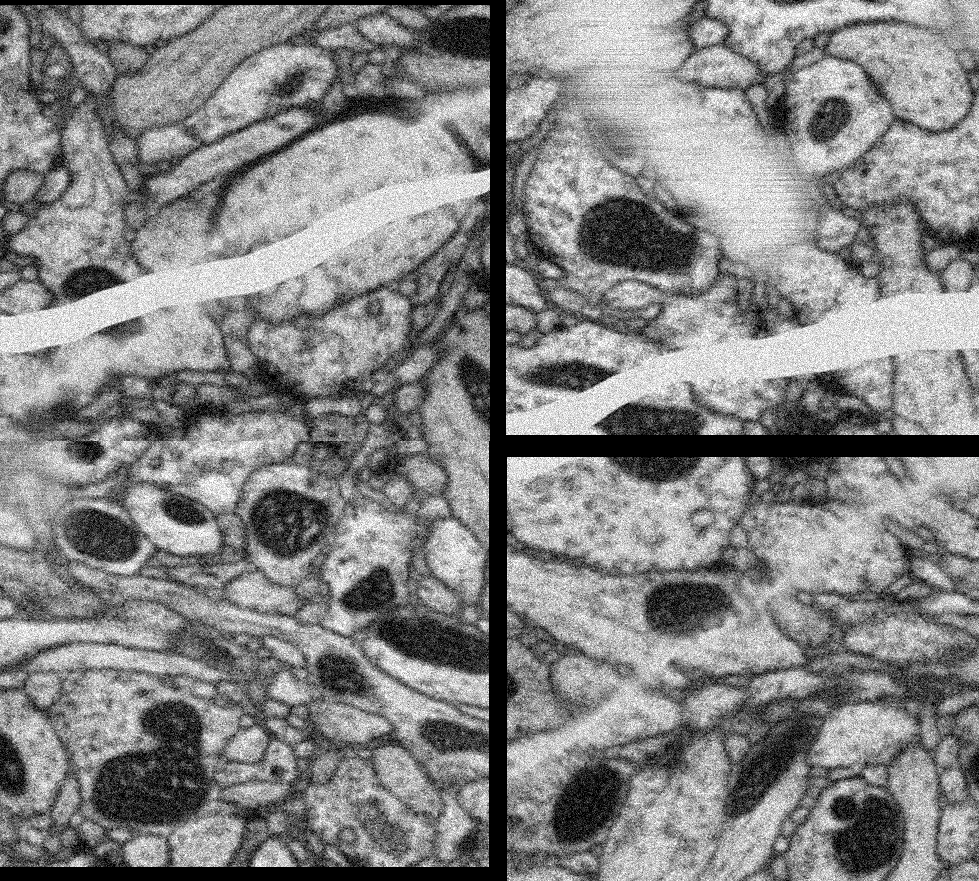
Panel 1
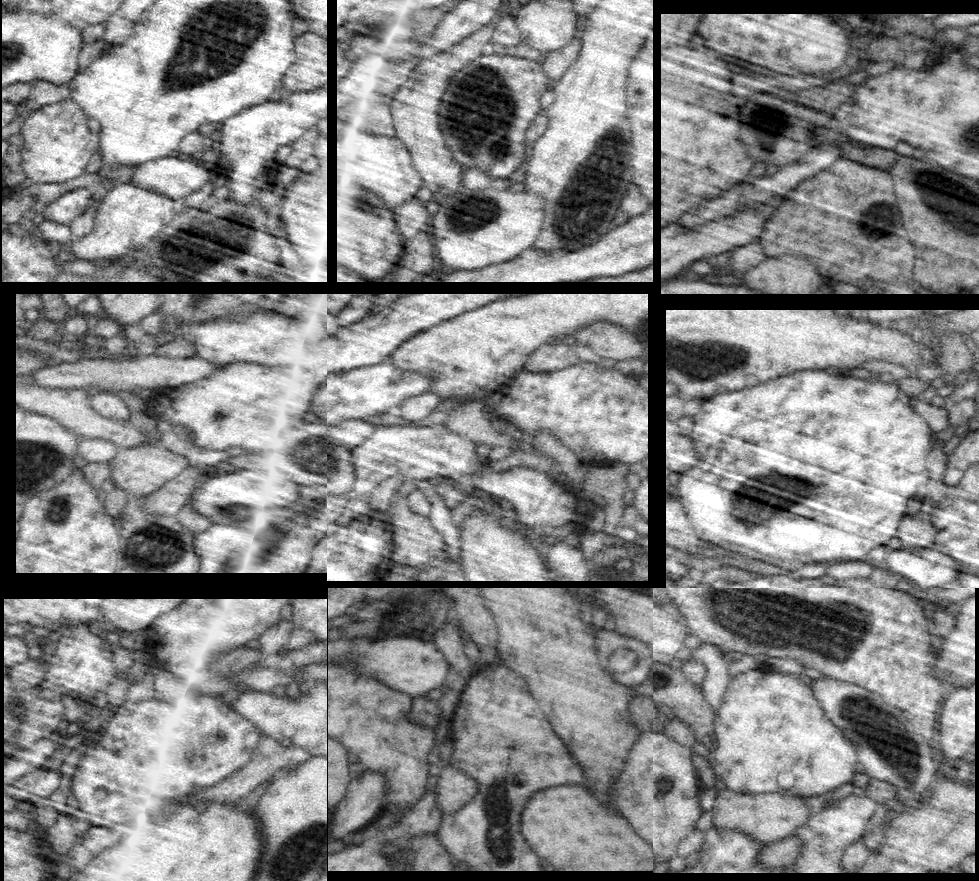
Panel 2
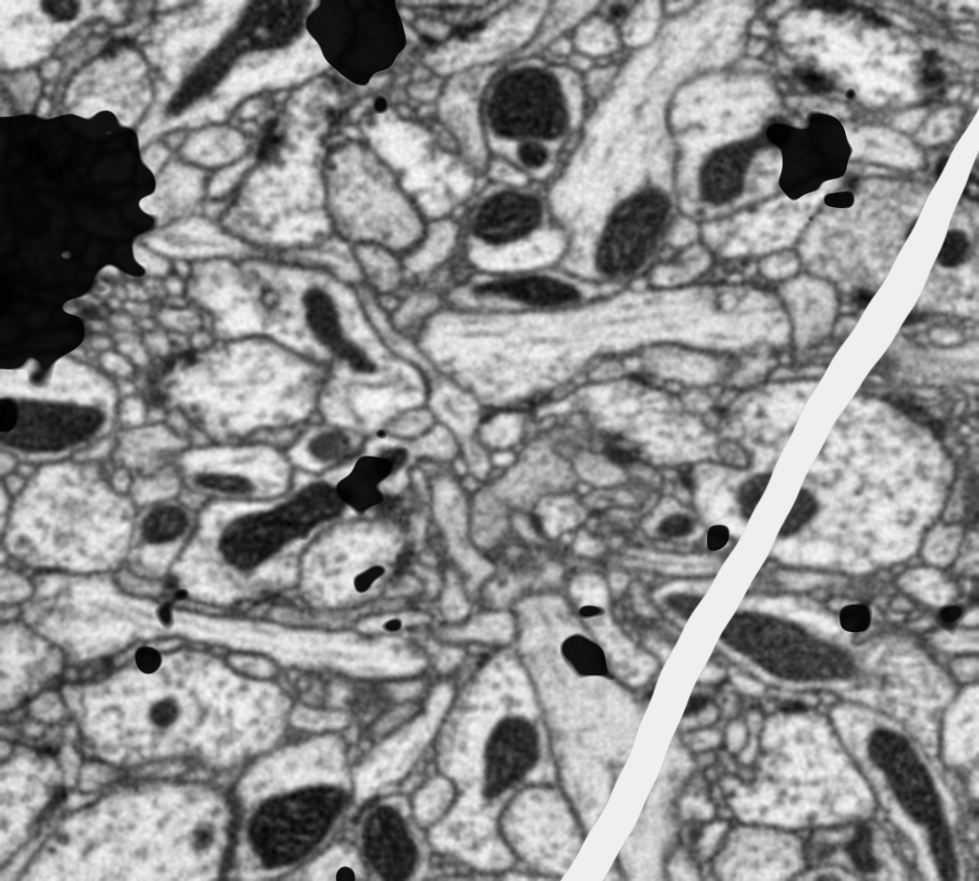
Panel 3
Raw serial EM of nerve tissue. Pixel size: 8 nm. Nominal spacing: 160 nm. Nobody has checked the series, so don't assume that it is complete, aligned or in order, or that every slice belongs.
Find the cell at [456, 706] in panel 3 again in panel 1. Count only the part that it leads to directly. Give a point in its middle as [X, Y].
[949, 175]

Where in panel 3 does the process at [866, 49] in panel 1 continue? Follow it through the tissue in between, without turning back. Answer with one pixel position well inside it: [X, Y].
[538, 825]

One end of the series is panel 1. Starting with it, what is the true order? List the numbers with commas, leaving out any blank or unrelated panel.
1, 2, 3

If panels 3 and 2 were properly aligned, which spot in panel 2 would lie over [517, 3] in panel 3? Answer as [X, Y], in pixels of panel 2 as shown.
[458, 2]

